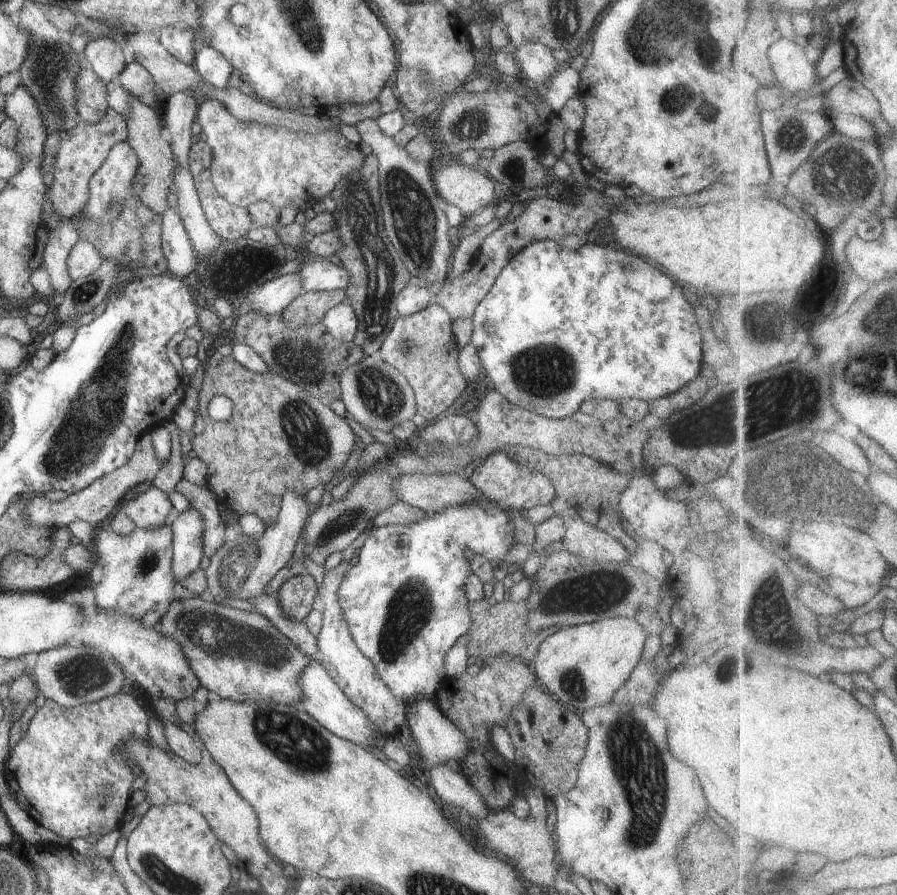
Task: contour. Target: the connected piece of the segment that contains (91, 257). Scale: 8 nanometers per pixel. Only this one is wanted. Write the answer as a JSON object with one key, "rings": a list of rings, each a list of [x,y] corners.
{"rings":[[[79,238],[72,247],[68,260],[68,276],[71,280],[86,278],[93,272],[96,272],[104,262],[100,252],[96,250],[96,246],[92,246],[88,240]]]}

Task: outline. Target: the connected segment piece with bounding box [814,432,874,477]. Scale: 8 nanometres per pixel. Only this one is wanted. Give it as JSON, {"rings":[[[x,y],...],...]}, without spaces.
{"rings":[[[818,432],[814,440],[822,448],[826,448],[838,462],[844,462],[848,468],[858,470],[867,477],[874,472],[872,460],[868,460],[864,450],[854,440],[846,440],[846,436],[836,434],[836,432],[828,432],[828,434]]]}

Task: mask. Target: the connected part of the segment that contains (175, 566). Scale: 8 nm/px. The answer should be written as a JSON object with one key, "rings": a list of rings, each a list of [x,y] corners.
{"rings":[[[190,505],[170,525],[173,534],[172,574],[177,582],[199,569],[205,555],[202,542],[204,522],[200,512]]]}

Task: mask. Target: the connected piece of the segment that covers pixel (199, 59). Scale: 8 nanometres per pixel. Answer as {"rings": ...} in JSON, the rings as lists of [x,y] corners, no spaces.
{"rings":[[[199,43],[196,47],[196,56],[194,56],[193,67],[202,77],[202,80],[214,88],[228,88],[229,80],[234,68],[232,64],[212,46],[206,43]]]}

